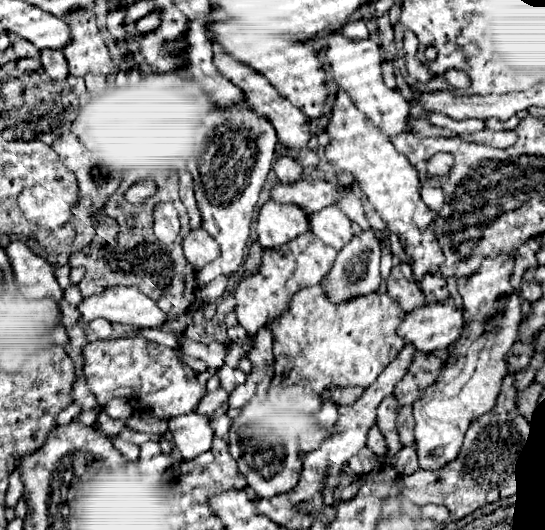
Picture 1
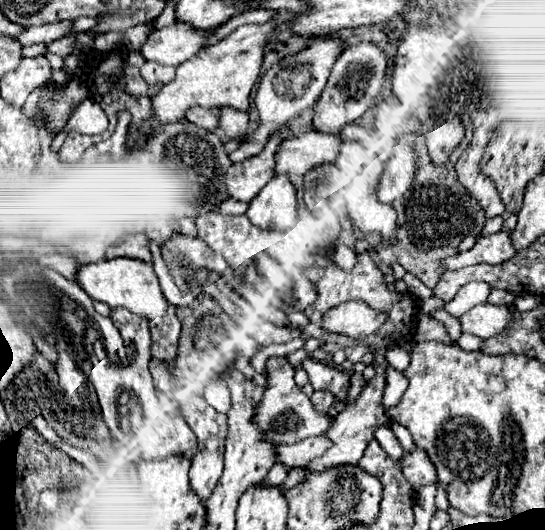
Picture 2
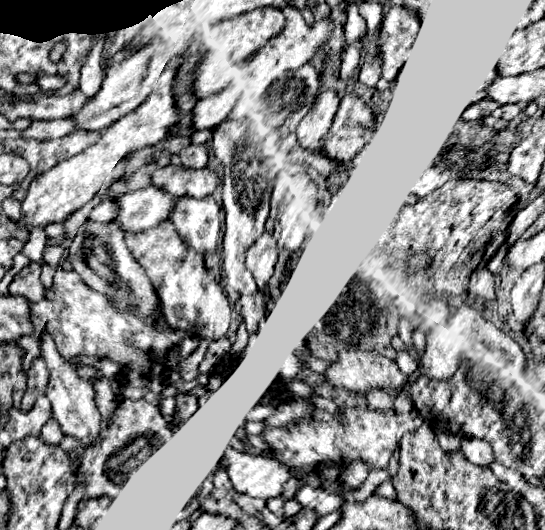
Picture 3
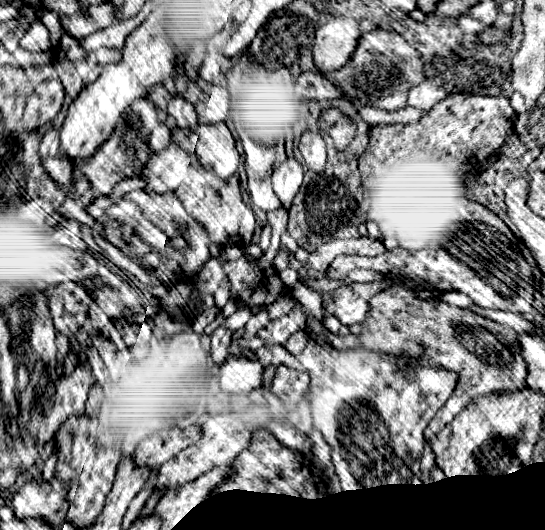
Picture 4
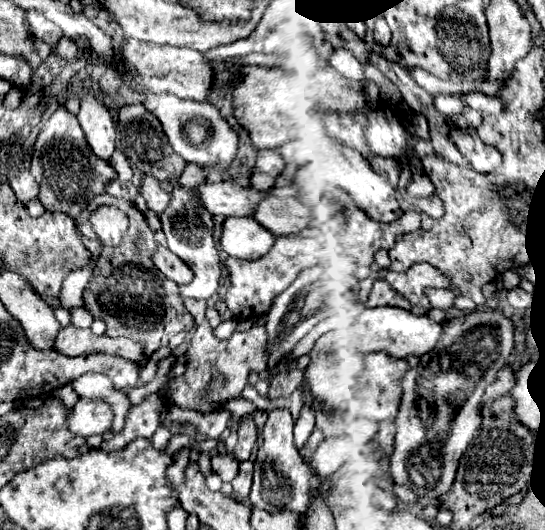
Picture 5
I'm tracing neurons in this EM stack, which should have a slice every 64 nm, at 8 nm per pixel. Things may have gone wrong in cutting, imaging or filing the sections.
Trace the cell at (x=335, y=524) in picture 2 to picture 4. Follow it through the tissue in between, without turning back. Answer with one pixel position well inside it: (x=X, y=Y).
(x=178, y=507)

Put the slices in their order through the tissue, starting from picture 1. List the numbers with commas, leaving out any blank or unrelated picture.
1, 3, 4, 5, 2

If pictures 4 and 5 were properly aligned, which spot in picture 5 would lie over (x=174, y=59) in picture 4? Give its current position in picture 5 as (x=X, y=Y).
(x=260, y=127)

